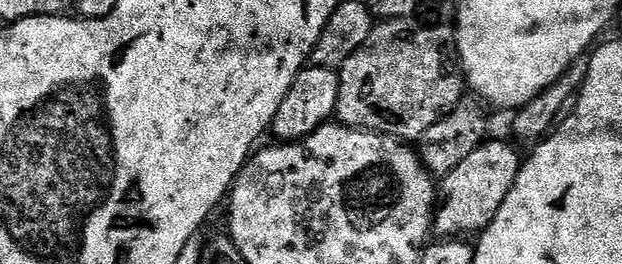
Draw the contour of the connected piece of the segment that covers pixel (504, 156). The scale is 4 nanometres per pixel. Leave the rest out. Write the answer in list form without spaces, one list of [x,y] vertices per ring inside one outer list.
[[[487,140],[472,156],[467,156],[460,165],[452,168],[436,190],[433,233],[439,239],[461,239],[463,236],[477,236],[494,222],[500,212],[500,204],[508,200],[508,192],[516,184],[524,158],[517,145]]]

